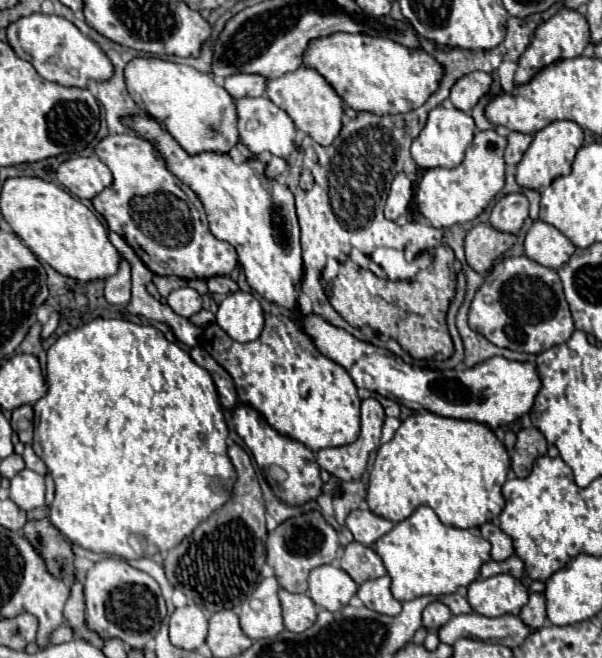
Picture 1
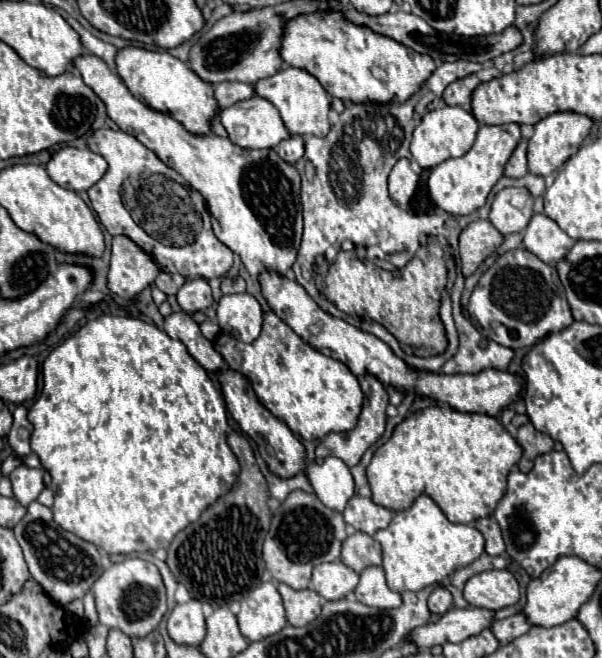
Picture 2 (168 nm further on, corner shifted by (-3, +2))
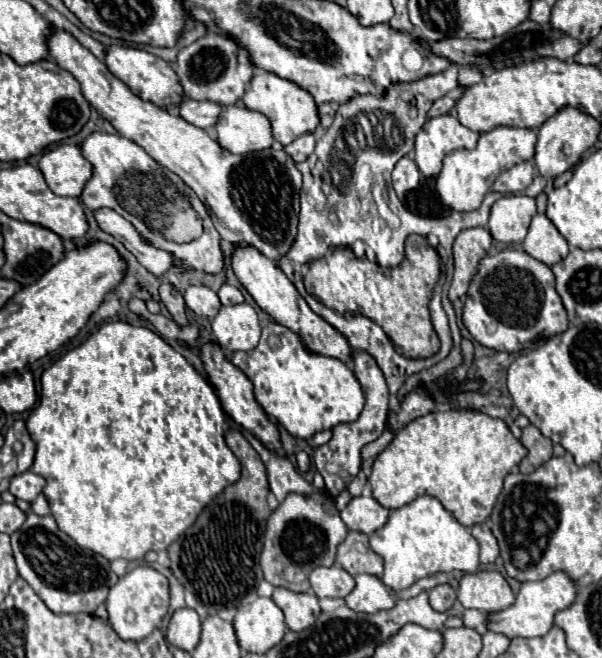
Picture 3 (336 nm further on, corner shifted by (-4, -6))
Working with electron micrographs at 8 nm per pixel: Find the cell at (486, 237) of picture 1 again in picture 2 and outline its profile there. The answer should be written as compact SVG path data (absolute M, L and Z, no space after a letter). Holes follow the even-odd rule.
M475 220L467 224L459 236L459 254L461 254L461 272L471 276L487 256L491 256L503 242L503 236L489 220Z

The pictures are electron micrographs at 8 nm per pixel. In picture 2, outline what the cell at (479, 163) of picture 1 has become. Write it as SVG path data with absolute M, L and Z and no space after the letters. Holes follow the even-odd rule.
M515 122L501 126L481 126L475 144L467 154L463 154L461 158L449 158L431 170L427 184L433 202L445 212L455 216L473 214L477 208L485 204L493 184L503 176L505 162L513 154L519 140L521 140L521 128Z

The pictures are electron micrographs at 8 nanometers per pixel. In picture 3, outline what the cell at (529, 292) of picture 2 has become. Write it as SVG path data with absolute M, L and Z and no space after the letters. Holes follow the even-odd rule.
M514 248L486 256L466 294L462 320L472 338L492 350L522 352L530 342L560 334L568 328L568 316L554 288L552 270Z

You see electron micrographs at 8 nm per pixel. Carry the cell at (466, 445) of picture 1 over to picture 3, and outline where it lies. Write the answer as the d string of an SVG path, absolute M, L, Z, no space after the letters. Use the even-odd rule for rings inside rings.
M442 410L442 412L430 412L426 416L420 416L412 422L408 422L404 428L400 428L394 436L394 440L384 448L374 466L372 474L368 478L368 484L372 486L372 496L378 504L382 504L388 510L402 508L416 500L418 496L434 496L442 502L442 506L462 524L462 526L474 526L482 524L490 518L492 508L498 500L498 494L502 492L504 478L510 474L514 466L520 464L520 460L526 456L526 448L512 436L508 426L502 420L490 418L486 414L480 414L476 410L470 412L456 412L456 410Z

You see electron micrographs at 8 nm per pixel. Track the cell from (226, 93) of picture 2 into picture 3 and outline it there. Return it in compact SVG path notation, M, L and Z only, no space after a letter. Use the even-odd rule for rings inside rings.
M184 100L180 104L180 116L198 126L198 128L212 128L220 116L220 104L212 104L212 100Z

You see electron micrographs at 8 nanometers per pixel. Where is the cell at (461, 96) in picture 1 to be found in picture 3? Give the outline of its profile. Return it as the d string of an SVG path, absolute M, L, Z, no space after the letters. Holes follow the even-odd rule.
M448 96L438 98L438 100L432 104L432 108L430 108L428 116L430 116L430 118L434 118L434 116L440 116L440 114L448 114L454 106L456 106L456 100L452 100L452 98L448 98Z

